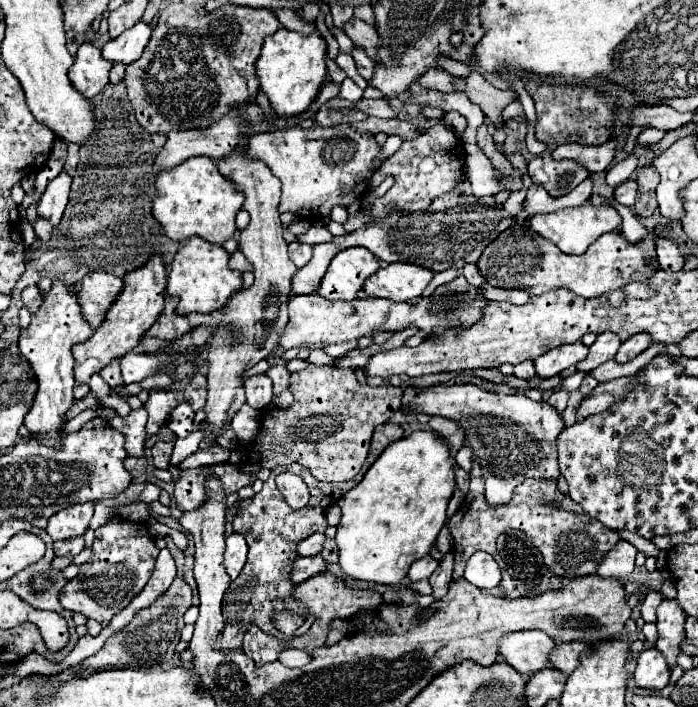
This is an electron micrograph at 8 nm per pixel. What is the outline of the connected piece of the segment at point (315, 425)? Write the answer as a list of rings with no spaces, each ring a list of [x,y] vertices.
[[[309,365],[306,370],[296,372],[290,376],[290,392],[294,394],[294,402],[288,410],[274,410],[262,412],[262,430],[254,442],[254,450],[246,450],[246,462],[260,462],[262,468],[276,468],[276,466],[288,466],[292,462],[302,462],[310,468],[312,476],[324,482],[348,482],[352,480],[366,456],[368,446],[372,440],[372,432],[378,424],[384,424],[390,420],[390,416],[400,408],[402,388],[384,384],[384,386],[370,386],[360,384],[352,368],[337,368],[333,365],[315,366]]]

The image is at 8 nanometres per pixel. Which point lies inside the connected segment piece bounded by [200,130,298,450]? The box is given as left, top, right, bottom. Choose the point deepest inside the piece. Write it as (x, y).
(249, 331)

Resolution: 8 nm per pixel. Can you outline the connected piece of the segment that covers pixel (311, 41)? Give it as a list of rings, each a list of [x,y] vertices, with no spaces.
[[[280,28],[276,34],[264,40],[260,58],[256,60],[256,78],[260,84],[260,92],[264,92],[278,116],[298,116],[310,108],[318,90],[326,80],[326,42],[314,32],[310,36],[302,36],[298,32]]]

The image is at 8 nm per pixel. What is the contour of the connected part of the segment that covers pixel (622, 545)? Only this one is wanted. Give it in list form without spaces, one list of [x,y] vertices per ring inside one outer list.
[[[620,540],[604,558],[602,562],[598,562],[598,570],[596,574],[602,576],[602,578],[628,578],[630,572],[634,570],[634,560],[636,560],[636,548],[626,542],[626,540]]]

